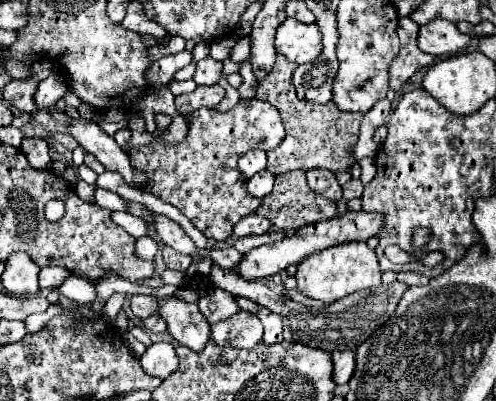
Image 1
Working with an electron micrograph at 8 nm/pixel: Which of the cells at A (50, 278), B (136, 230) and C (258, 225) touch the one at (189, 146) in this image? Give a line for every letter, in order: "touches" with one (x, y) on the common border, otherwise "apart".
A: apart
B: apart
C: touches (236, 223)

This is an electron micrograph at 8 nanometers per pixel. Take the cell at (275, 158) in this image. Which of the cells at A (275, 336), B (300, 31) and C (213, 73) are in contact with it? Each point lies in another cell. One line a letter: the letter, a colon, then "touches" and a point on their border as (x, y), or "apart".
A: apart
B: touches (287, 58)
C: apart

